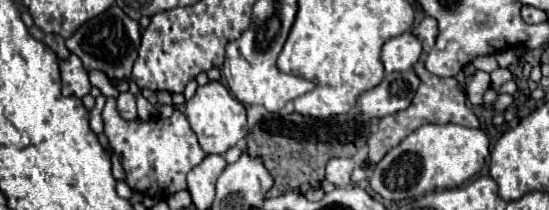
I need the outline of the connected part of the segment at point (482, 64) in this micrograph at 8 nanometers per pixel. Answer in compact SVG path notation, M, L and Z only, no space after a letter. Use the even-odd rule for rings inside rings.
M493 54L478 57L473 62L473 65L477 70L482 70L489 74L499 68L499 65Z

